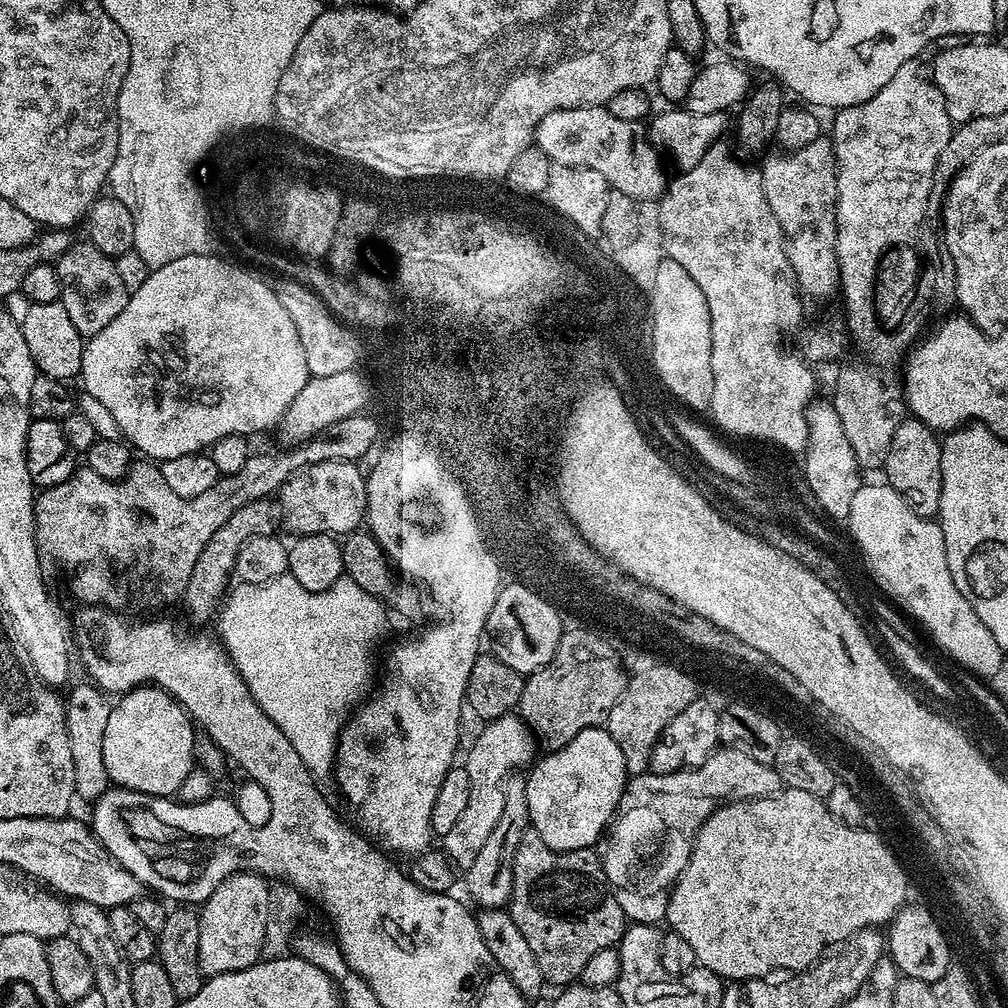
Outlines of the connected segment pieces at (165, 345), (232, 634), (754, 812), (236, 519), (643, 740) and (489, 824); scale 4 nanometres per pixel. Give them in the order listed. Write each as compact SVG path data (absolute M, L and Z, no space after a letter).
M190 254L182 258L174 258L174 262L166 262L166 266L153 268L149 276L137 288L131 289L126 310L106 326L106 330L98 330L98 334L87 337L79 379L84 380L83 391L98 398L114 416L122 437L137 453L145 452L152 462L181 458L183 455L194 455L211 449L214 442L227 436L252 438L255 432L264 432L267 428L275 429L284 417L284 411L298 398L298 390L306 386L310 379L306 366L306 354L302 350L302 342L298 338L298 330L294 330L294 322L290 314L286 314L286 306L282 306L275 289L264 292L256 280L248 280L244 272L236 272L236 268L221 263L207 254Z
M285 574L261 584L237 583L219 609L215 631L218 633L220 643L228 652L232 665L236 667L238 674L246 682L254 702L258 702L258 706L270 717L274 726L278 726L278 730L282 730L282 734L290 738L294 750L298 750L298 758L302 758L302 762L313 777L321 778L320 776L326 775L327 772L329 775L333 771L336 763L336 741L340 738L340 729L344 727L354 706L359 705L369 695L368 687L372 684L372 671L376 668L376 660L372 657L372 651L375 650L380 635L388 628L388 616L384 613L384 607L385 605L378 597L366 594L366 590L362 590L362 586L358 586L358 582L354 582L348 576L341 576L338 582L334 582L334 586L326 590L311 592L298 586L298 578Z
M785 787L775 796L763 796L757 800L733 800L721 804L706 817L702 827L696 831L696 840L692 844L688 865L685 866L680 879L670 889L667 927L671 931L677 932L682 938L686 938L686 942L694 949L696 963L699 967L710 970L714 975L728 982L747 982L768 978L776 974L772 972L778 971L779 968L785 968L783 971L788 974L805 971L829 950L851 940L855 932L861 932L863 928L887 925L895 918L897 912L905 907L906 901L909 899L907 896L910 884L903 878L898 878L898 870L888 861L888 855L884 853L883 848L880 848L885 837L875 831L867 832L866 829L867 827L864 826L851 828L838 822L838 818L834 818L834 814L830 814L827 803L821 797L806 794L806 790L797 788Z
M268 498L255 500L234 510L234 514L230 514L230 518L222 522L222 527L210 537L210 542L202 546L202 554L198 554L198 562L194 562L194 574L190 574L188 588L182 597L182 604L188 607L193 622L200 624L196 626L204 626L208 619L211 621L217 615L230 588L228 579L231 581L236 571L238 550L242 550L242 546L250 542L250 538L273 535L277 531L276 527L279 529L281 524L279 507Z
M653 668L646 678L633 675L629 679L625 692L610 711L606 723L614 742L618 742L618 750L622 750L629 777L643 776L649 771L652 747L656 745L668 723L678 718L678 714L682 714L682 710L686 710L690 702L698 699L691 695L691 685L695 683L695 677L680 668L674 672L670 668Z
M519 715L499 716L496 720L487 721L483 727L484 729L477 734L476 745L469 750L468 761L466 761L470 774L470 803L462 813L462 818L458 818L456 825L450 829L450 834L442 838L444 855L460 870L467 870L470 866L474 866L474 858L478 858L478 850L486 846L494 826L498 826L498 818L502 818L504 781L513 775L514 770L520 770L523 764L531 765L537 755L537 737Z

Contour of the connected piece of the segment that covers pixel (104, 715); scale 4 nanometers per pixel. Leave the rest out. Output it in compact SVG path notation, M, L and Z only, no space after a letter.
M83 683L76 685L66 698L67 734L74 763L75 792L81 801L94 802L110 786L102 749L112 704L107 695L94 684Z

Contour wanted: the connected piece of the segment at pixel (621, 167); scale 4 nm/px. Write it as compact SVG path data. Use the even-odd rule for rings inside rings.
M607 106L554 110L542 118L536 127L535 147L552 159L553 165L574 166L598 170L615 191L637 202L659 201L666 191L661 153L648 138L641 122L622 122L614 118Z

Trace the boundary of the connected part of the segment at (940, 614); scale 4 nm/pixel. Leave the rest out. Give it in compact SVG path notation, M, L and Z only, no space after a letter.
M864 482L858 494L854 494L854 502L850 502L846 524L855 526L858 543L864 544L866 558L872 560L875 577L888 588L889 601L900 603L896 604L908 616L912 615L932 635L933 642L950 659L960 663L963 671L979 678L999 674L1006 654L994 642L994 634L982 626L982 618L974 614L974 606L962 598L962 590L954 586L946 562L946 542L935 519L918 515L888 483Z

